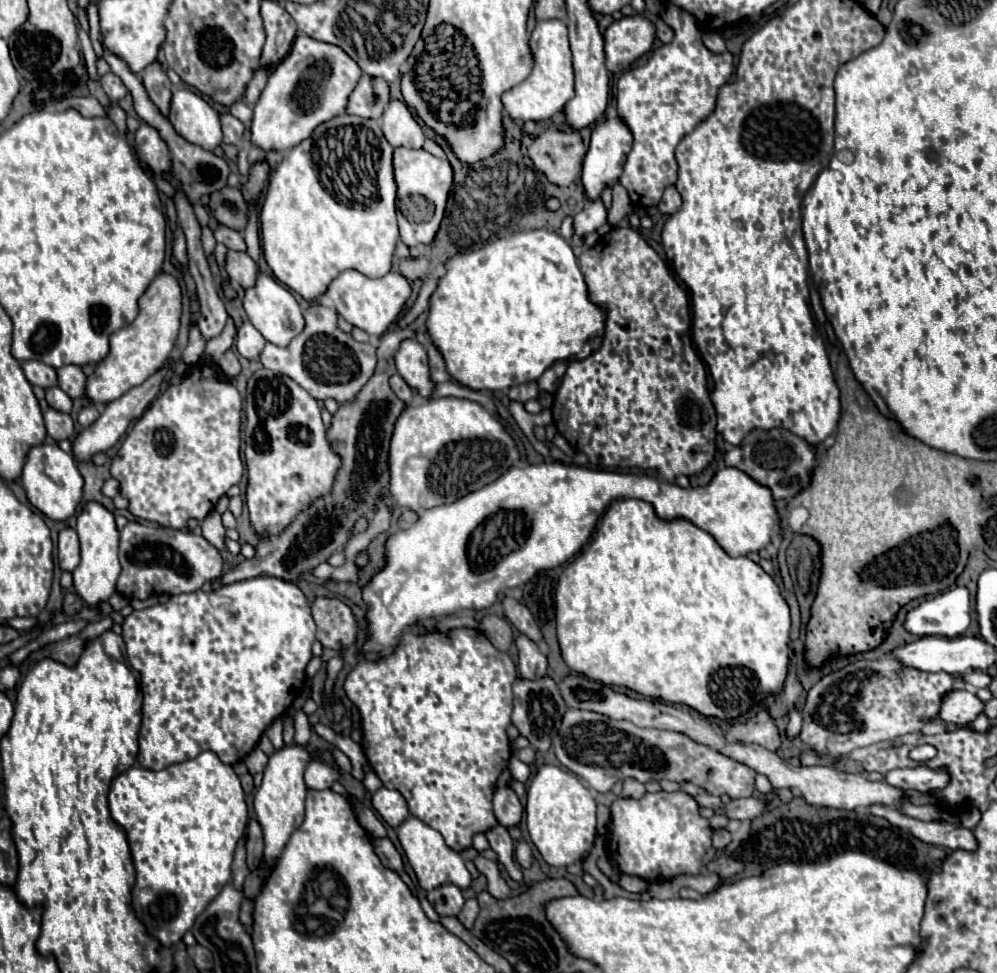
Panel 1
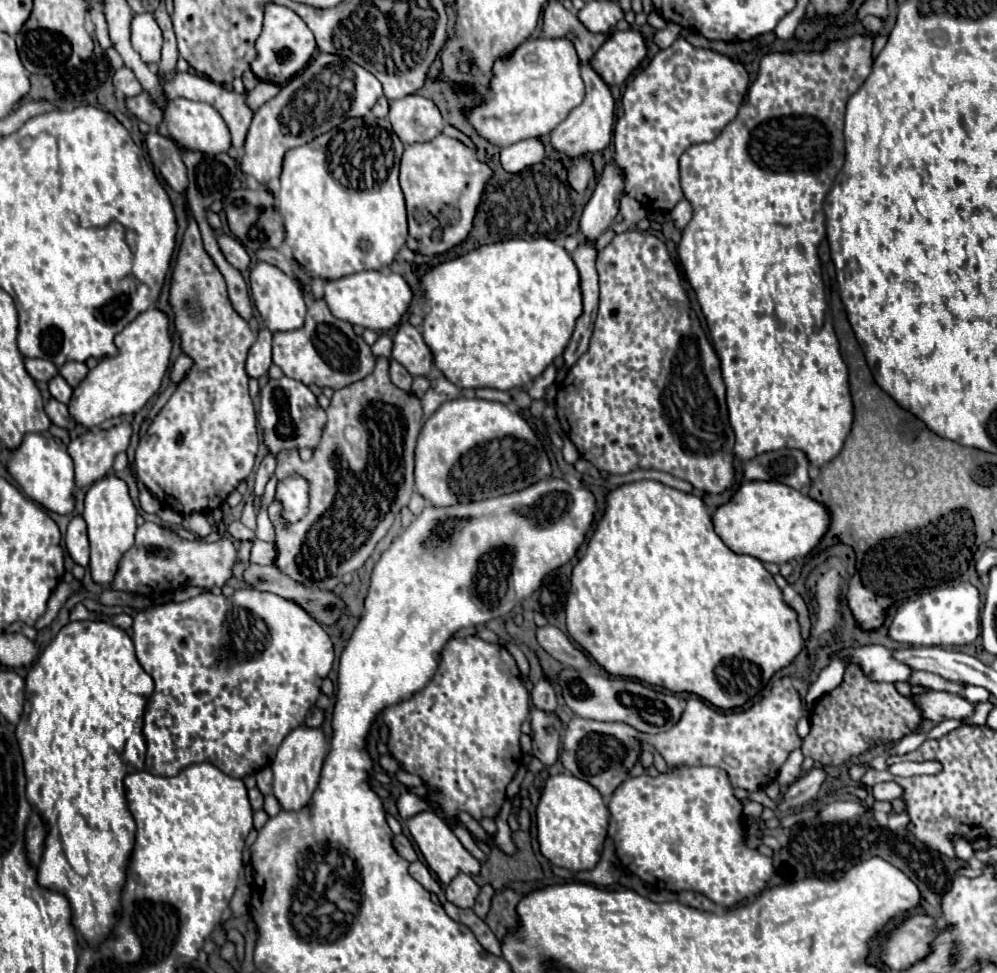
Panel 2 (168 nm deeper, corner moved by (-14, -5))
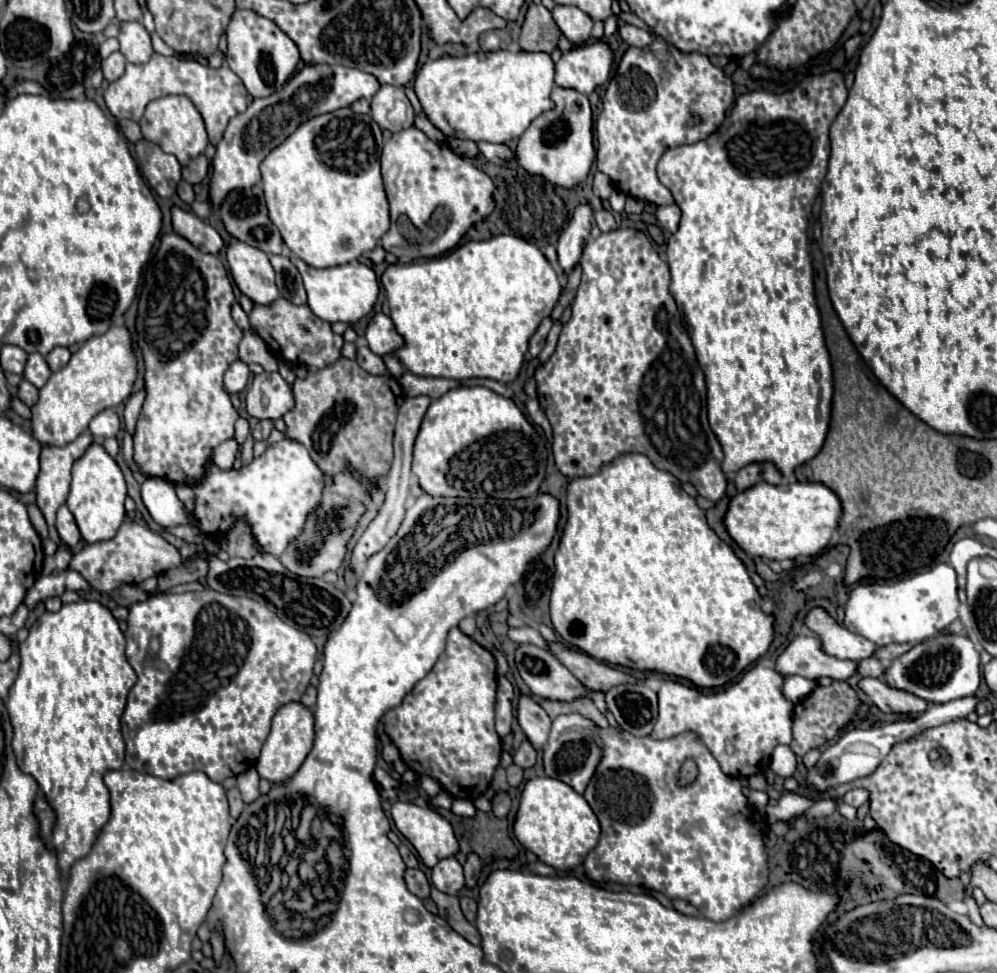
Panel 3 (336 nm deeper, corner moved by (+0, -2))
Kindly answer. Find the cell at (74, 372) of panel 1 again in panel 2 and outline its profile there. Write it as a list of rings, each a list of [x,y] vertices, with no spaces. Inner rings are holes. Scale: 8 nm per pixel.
[[[70,361],[66,365],[60,367],[60,375],[66,379],[66,383],[76,389],[80,385],[80,381],[88,375],[88,367],[84,363],[76,363],[76,361]]]

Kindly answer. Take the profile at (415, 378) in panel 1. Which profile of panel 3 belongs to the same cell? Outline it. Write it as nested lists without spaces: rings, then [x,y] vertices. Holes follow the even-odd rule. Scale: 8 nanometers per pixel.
[[[382,312],[374,314],[374,318],[368,322],[364,330],[364,338],[368,342],[368,348],[378,356],[390,354],[402,346],[402,336],[396,332],[390,316]]]

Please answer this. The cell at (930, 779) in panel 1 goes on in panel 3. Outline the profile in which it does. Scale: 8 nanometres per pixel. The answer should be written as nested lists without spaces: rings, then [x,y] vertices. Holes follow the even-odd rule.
[[[862,788],[850,790],[850,792],[844,796],[844,802],[850,804],[850,806],[854,806],[854,808],[858,808],[858,806],[862,806],[864,802],[868,802],[868,792],[862,790]]]

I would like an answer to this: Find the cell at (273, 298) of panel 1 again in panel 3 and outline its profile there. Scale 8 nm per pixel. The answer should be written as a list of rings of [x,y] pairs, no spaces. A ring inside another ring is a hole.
[[[234,240],[226,246],[226,260],[236,286],[254,304],[270,304],[280,296],[266,252]]]

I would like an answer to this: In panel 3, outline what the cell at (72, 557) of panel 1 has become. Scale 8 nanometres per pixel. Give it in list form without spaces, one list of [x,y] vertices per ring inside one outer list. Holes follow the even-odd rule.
[[[68,506],[58,508],[56,528],[58,528],[58,534],[60,534],[62,542],[68,544],[70,548],[74,548],[80,542],[80,530],[78,530],[78,524],[76,524],[72,512],[68,510]]]

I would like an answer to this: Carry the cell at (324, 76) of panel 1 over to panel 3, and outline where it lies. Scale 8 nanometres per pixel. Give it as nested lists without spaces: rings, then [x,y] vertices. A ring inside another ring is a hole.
[[[316,64],[304,66],[280,92],[268,98],[256,98],[246,108],[246,112],[230,120],[224,138],[216,146],[216,154],[212,158],[212,180],[208,188],[208,202],[212,204],[212,210],[220,208],[228,192],[236,188],[250,188],[260,182],[260,162],[268,156],[272,148],[286,140],[296,130],[296,126],[314,116],[350,106],[358,98],[370,100],[378,92],[378,88],[378,80],[358,68]]]

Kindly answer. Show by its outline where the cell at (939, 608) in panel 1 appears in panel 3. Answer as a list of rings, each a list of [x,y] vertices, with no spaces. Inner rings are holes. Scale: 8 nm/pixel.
[[[940,562],[932,566],[928,572],[898,580],[898,582],[882,582],[882,584],[856,584],[854,590],[848,594],[848,602],[844,604],[844,626],[854,632],[864,636],[866,640],[874,642],[876,646],[886,646],[886,644],[918,644],[926,638],[932,638],[940,630],[948,628],[956,618],[958,618],[958,586],[956,586],[956,570]]]

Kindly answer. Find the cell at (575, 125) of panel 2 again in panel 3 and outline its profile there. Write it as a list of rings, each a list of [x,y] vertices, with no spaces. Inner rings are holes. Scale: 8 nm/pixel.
[[[556,86],[550,98],[554,108],[538,116],[520,136],[516,146],[516,160],[528,174],[542,176],[560,188],[574,188],[578,182],[588,178],[596,156],[592,144],[592,108],[588,98],[576,90],[562,90]]]

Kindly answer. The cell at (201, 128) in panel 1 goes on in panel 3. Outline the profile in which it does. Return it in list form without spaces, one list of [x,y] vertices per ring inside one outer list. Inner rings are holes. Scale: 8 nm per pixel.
[[[162,96],[158,100],[152,100],[146,106],[146,112],[140,120],[140,128],[142,128],[142,136],[148,142],[158,144],[168,154],[174,154],[182,166],[186,166],[192,158],[202,154],[204,148],[208,146],[204,120],[196,110],[196,106],[186,96]]]

